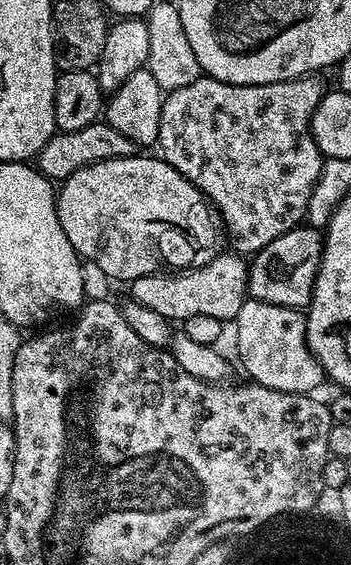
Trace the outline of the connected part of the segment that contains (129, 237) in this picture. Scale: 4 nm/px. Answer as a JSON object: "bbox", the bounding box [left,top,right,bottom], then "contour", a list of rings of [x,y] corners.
{"bbox":[56,156,228,283],"contour":[[[153,156],[121,157],[120,159],[108,159],[100,163],[92,163],[88,167],[80,167],[80,171],[76,171],[61,182],[56,193],[60,227],[64,227],[64,235],[68,235],[68,243],[72,243],[72,247],[78,253],[79,258],[86,263],[91,261],[104,276],[115,277],[116,280],[123,281],[123,283],[135,281],[138,277],[147,277],[149,273],[185,271],[189,268],[204,267],[204,263],[212,263],[212,259],[220,256],[228,245],[228,234],[223,226],[222,217],[218,214],[218,210],[210,204],[209,199],[192,182],[184,179],[184,175],[180,175],[180,171],[176,171],[176,167],[172,167],[167,161],[162,160],[161,156]]]}

